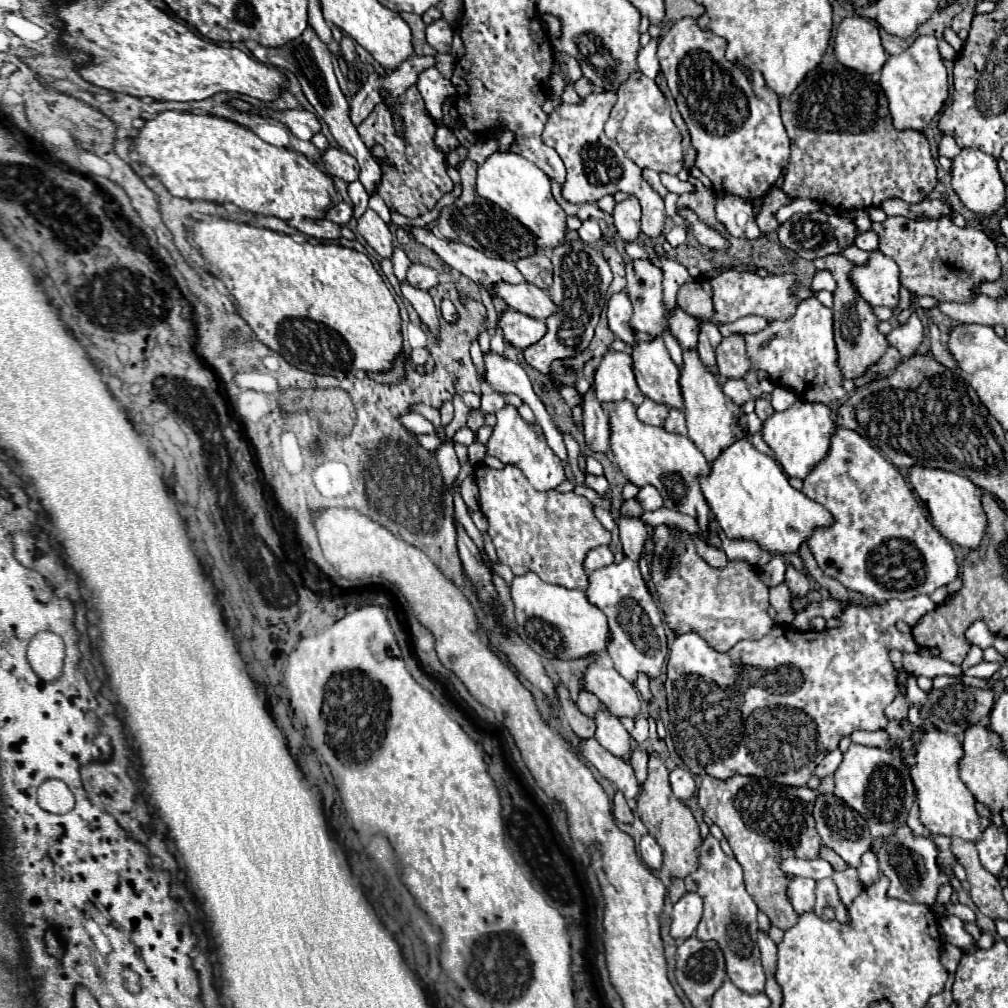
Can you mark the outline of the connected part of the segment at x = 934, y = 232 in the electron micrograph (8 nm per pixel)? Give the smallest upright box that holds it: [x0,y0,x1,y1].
[872,218,1000,302]

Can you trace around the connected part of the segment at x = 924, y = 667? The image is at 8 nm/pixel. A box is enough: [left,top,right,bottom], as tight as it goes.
[902,653,961,679]

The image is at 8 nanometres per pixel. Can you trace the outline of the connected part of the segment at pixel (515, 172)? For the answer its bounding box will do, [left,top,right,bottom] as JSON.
[476,150,566,250]

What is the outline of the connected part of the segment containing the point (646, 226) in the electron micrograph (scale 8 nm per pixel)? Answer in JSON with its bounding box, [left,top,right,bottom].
[542,92,664,238]

